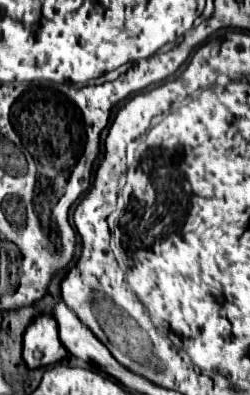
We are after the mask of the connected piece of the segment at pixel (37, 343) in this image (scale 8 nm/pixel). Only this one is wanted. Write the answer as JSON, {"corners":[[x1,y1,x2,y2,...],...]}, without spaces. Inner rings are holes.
{"corners":[[39,315,31,321,23,339,23,359,29,367,51,365,61,361,67,355,67,349,59,341,57,323,51,315],[35,351,41,353,41,359,35,357]]}

